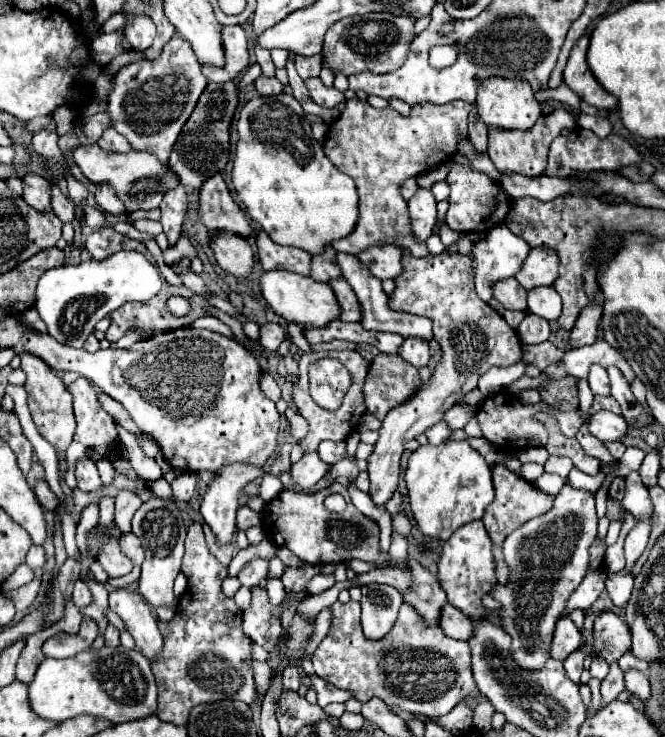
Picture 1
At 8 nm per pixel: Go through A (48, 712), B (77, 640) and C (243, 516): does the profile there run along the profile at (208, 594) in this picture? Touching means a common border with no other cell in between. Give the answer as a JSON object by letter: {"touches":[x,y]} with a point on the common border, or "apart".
{"A":{"touches":[156,686]},"B":"apart","C":"apart"}

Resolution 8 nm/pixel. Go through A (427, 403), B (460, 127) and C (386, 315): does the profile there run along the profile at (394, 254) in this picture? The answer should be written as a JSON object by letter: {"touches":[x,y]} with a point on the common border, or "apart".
{"A":{"touches":[401,265]},"B":{"touches":[380,245]},"C":{"touches":[368,268]}}

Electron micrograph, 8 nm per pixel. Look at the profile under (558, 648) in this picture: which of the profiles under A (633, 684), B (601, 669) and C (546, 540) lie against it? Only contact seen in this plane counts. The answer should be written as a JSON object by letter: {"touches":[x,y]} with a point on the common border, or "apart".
{"A":"apart","B":"apart","C":{"touches":[552,636]}}

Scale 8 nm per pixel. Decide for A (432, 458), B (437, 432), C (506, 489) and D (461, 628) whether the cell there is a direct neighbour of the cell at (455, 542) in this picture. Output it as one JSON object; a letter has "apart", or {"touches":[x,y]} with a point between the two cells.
{"A":{"touches":[461,526]},"B":"apart","C":{"touches":[491,548]},"D":{"touches":[459,609]}}

